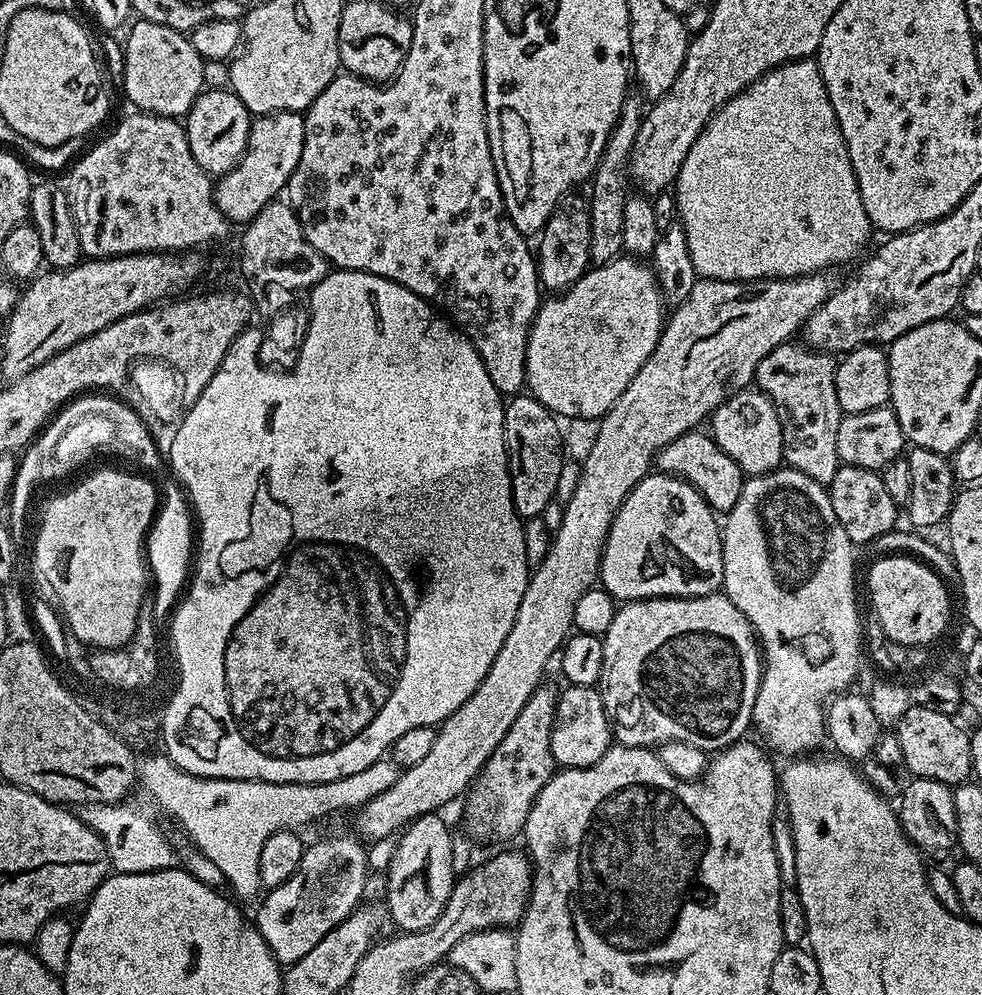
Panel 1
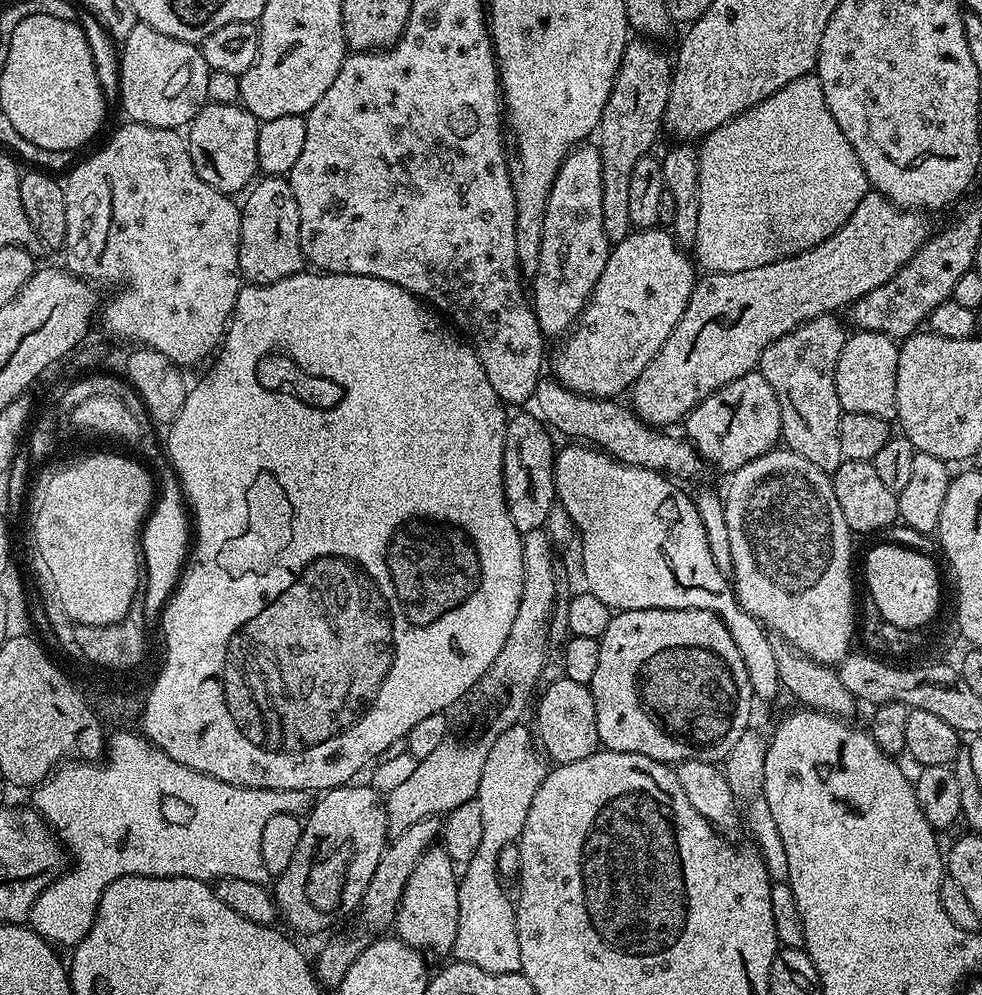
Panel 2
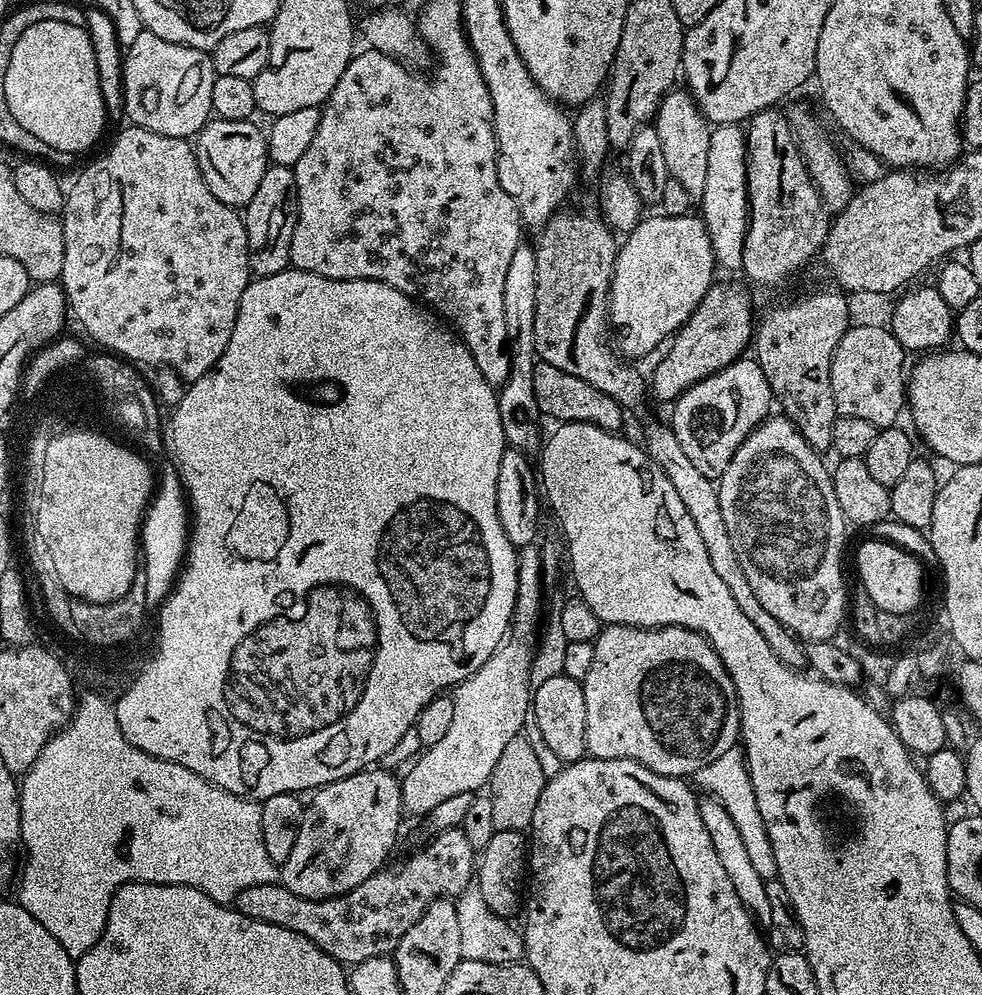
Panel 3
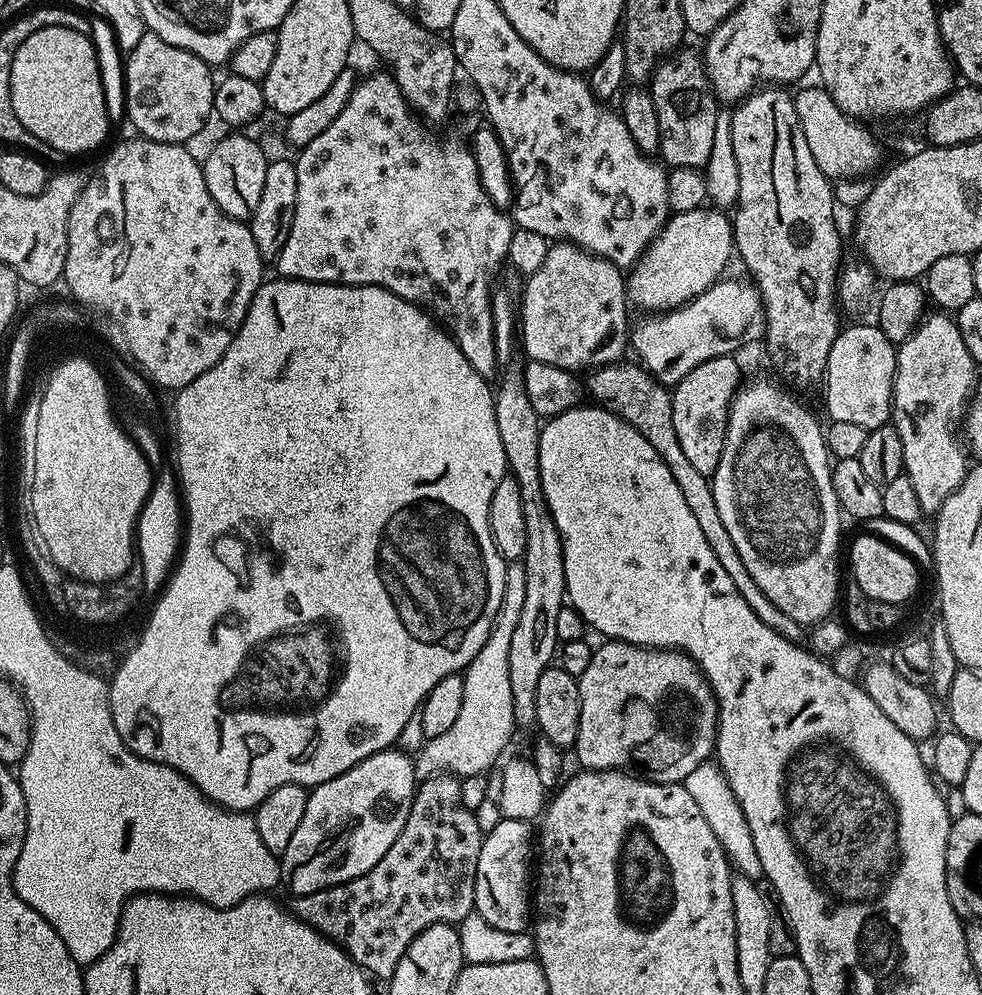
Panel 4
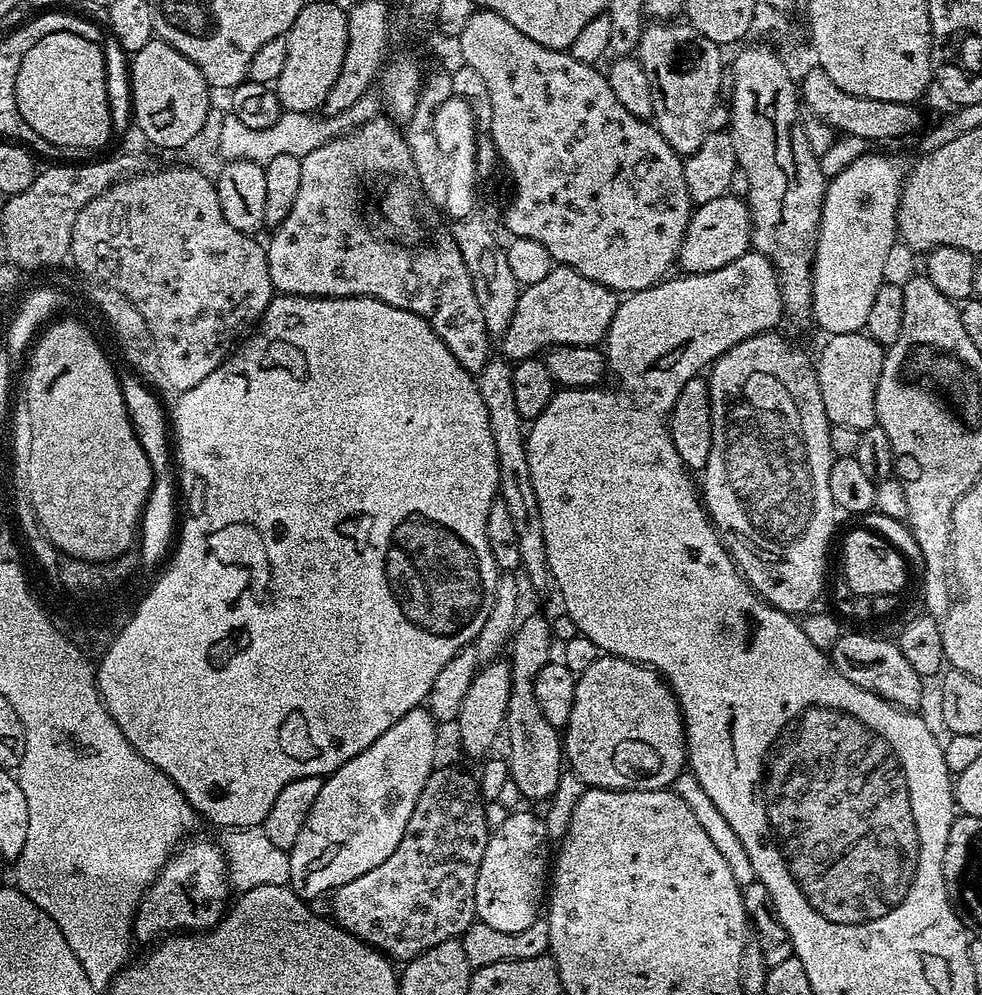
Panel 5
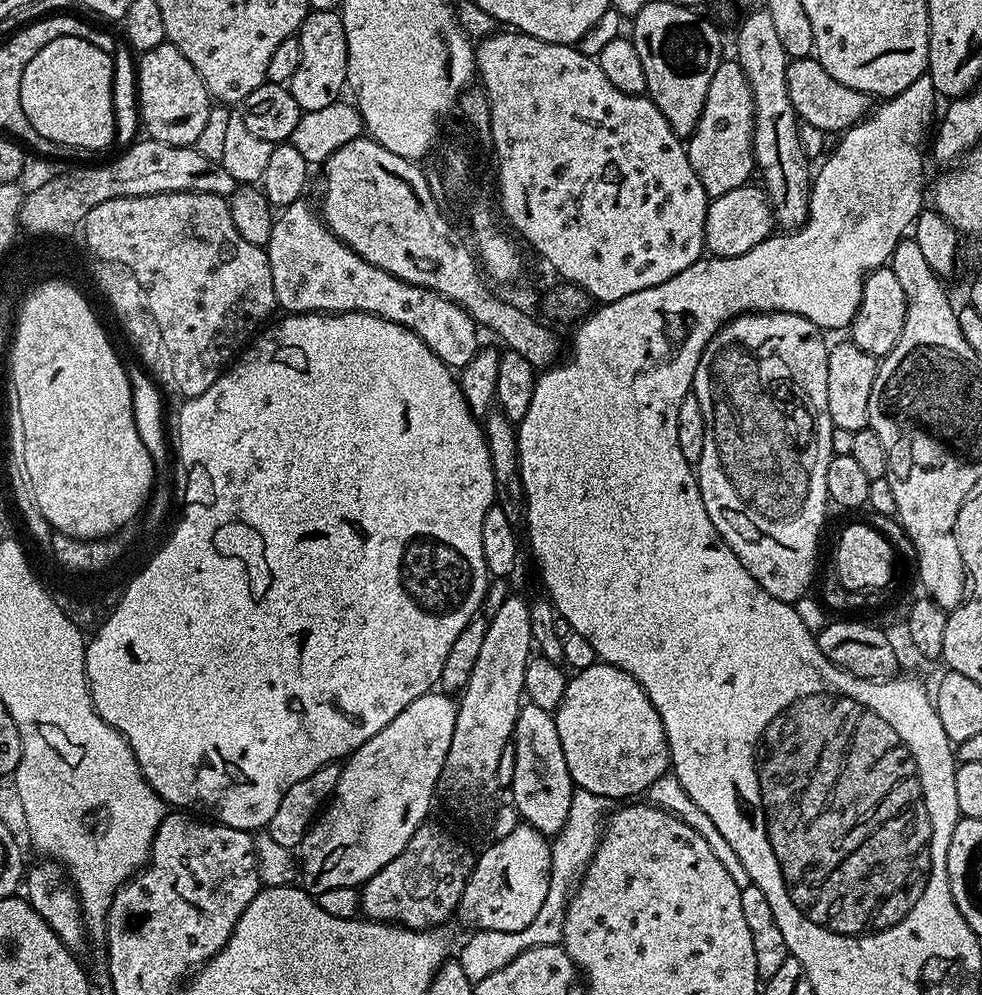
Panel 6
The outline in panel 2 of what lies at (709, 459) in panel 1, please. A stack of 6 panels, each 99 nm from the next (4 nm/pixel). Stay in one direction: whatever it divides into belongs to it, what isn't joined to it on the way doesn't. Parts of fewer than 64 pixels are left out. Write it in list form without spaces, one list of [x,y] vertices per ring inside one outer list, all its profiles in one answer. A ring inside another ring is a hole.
[[[541,378],[538,382],[538,386],[536,387],[536,395],[534,397],[534,405],[536,404],[535,411],[538,413],[541,420],[544,421],[545,425],[549,429],[555,430],[557,433],[558,431],[561,432],[564,436],[572,436],[568,437],[571,438],[573,441],[576,442],[583,442],[585,445],[588,446],[595,446],[605,452],[608,453],[609,456],[615,458],[615,460],[620,460],[624,464],[634,464],[638,468],[645,468],[646,470],[654,470],[655,472],[662,472],[667,474],[669,477],[672,478],[680,478],[676,476],[696,476],[699,474],[703,468],[706,468],[705,461],[702,459],[699,452],[696,451],[696,448],[693,446],[692,441],[685,438],[683,435],[680,436],[663,436],[663,431],[657,430],[655,427],[649,426],[644,423],[643,420],[640,419],[639,416],[636,415],[635,411],[627,403],[619,404],[621,401],[616,398],[601,398],[599,396],[583,396],[580,392],[575,392],[574,390],[570,390],[567,388],[566,385],[560,383],[559,380],[555,378]]]

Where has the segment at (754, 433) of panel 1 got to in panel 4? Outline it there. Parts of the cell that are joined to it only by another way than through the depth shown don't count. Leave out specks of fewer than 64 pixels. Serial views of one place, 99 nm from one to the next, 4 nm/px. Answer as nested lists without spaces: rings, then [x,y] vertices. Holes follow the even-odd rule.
[[[732,354],[710,358],[694,366],[694,370],[690,370],[690,374],[686,374],[686,378],[679,380],[671,389],[674,434],[678,434],[678,442],[694,470],[709,478],[716,473],[724,449],[724,439],[728,433],[728,411],[742,387],[740,364],[736,359]]]

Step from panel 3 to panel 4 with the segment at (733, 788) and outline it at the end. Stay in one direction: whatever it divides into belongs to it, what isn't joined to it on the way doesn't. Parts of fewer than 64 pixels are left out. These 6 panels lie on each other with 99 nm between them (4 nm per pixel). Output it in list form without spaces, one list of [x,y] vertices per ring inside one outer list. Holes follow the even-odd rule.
[[[715,762],[700,764],[698,770],[690,770],[690,774],[686,774],[682,783],[686,790],[690,790],[690,798],[694,798],[698,810],[702,810],[702,818],[710,822],[710,830],[714,830],[714,838],[718,838],[718,842],[724,847],[729,865],[739,875],[759,881],[764,871],[762,861],[758,858],[758,849],[754,847],[750,826],[746,826],[746,814],[742,814],[742,806],[738,798],[734,798],[720,765]]]

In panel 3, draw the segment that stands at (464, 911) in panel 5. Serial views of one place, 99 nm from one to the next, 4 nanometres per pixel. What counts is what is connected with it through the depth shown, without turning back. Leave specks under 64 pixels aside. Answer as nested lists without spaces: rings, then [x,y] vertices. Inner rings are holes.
[[[452,829],[433,835],[428,844],[418,849],[414,854],[410,855],[404,862],[391,866],[385,866],[376,872],[370,878],[366,878],[366,882],[358,882],[358,886],[354,886],[354,890],[350,890],[341,896],[331,896],[325,900],[307,900],[298,894],[294,894],[289,888],[284,887],[283,884],[277,882],[275,884],[263,884],[262,886],[250,886],[246,890],[242,890],[236,895],[234,907],[236,911],[246,914],[246,918],[254,918],[258,922],[270,922],[270,926],[282,926],[286,930],[294,930],[298,934],[302,934],[306,938],[310,938],[310,942],[314,942],[314,946],[318,946],[326,954],[330,954],[330,958],[334,958],[345,966],[355,966],[366,962],[366,958],[378,958],[379,956],[392,956],[395,953],[398,942],[402,942],[402,936],[410,930],[410,926],[414,924],[428,909],[429,905],[436,899],[442,898],[455,898],[465,891],[473,881],[476,872],[476,850],[471,846],[464,831],[459,829]]]

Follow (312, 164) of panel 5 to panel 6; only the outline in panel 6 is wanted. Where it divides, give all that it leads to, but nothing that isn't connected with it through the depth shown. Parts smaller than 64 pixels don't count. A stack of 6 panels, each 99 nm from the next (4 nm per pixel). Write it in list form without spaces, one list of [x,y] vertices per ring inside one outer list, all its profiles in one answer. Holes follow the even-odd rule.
[[[304,198],[295,200],[290,207],[283,209],[273,219],[270,238],[266,245],[270,262],[270,278],[274,278],[276,302],[281,309],[285,308],[283,310],[285,313],[365,312],[374,314],[390,322],[398,322],[398,326],[418,334],[418,338],[422,338],[422,342],[426,342],[426,346],[430,346],[430,350],[434,350],[434,354],[438,354],[440,361],[450,369],[462,369],[466,366],[466,362],[470,362],[470,358],[474,358],[474,354],[482,347],[479,336],[481,333],[478,331],[476,321],[465,308],[458,306],[445,296],[438,295],[434,290],[407,284],[396,278],[394,274],[366,262],[366,258],[350,250],[350,246],[343,244],[329,230],[327,224],[324,223],[323,215],[313,205],[312,209],[306,201],[307,199]]]

